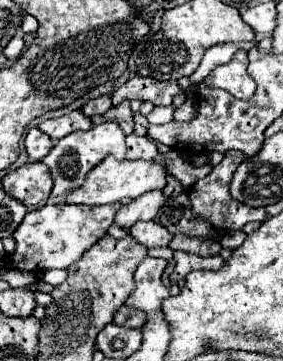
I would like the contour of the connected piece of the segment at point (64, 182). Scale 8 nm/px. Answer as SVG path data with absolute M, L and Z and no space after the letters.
M103 122L103 124L97 124L93 126L91 130L85 130L85 132L73 132L61 140L55 142L53 150L45 156L45 164L49 166L51 174L53 174L53 190L51 190L51 198L49 202L53 204L61 204L63 202L63 196L81 186L83 180L85 180L85 174L97 166L103 158L107 156L115 156L115 158L125 158L125 134L121 130L121 126L117 122Z

